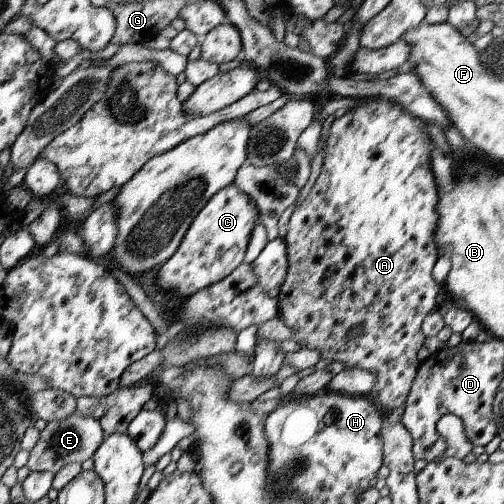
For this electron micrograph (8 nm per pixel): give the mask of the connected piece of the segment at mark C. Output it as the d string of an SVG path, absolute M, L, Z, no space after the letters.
M234 183L222 188L220 192L216 192L196 215L196 218L192 221L192 226L188 227L188 232L184 235L178 250L160 268L155 279L155 286L158 287L158 284L160 284L164 294L177 293L176 295L186 298L211 284L216 284L216 282L234 272L234 269L238 268L244 260L248 242L250 242L250 233L260 219L260 210L258 210L257 204L252 202L252 199Z

